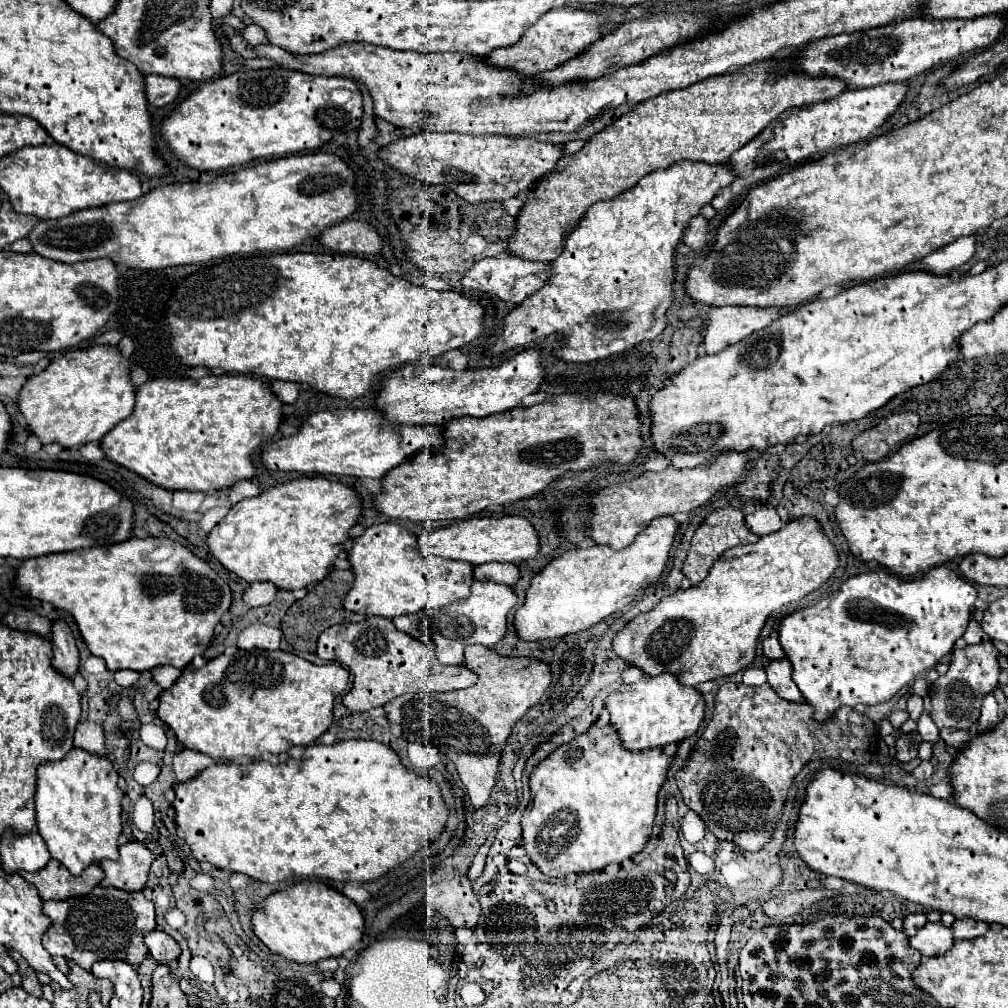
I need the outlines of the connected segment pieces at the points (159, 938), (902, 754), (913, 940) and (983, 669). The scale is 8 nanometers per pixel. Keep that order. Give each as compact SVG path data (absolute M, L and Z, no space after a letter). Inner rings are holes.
M160 929L148 931L144 943L148 945L152 957L154 957L158 963L168 965L172 959L178 959L178 957L180 957L180 947L178 947L178 943L176 943L168 933L164 933L164 931L160 931Z
M918 731L912 733L902 733L900 739L896 739L896 757L900 763L910 763L912 759L916 759L918 748L922 743L922 737Z
M926 923L922 931L918 931L914 937L910 937L910 945L914 945L918 951L922 951L928 957L944 955L954 945L950 927L944 927L942 923Z
M986 641L980 645L964 645L952 651L950 667L946 675L938 677L930 687L930 699L932 699L930 717L938 725L938 729L944 729L944 727L970 729L978 721L982 699L988 693L994 693L998 685L998 675L1000 675L998 655L1000 653L992 641Z

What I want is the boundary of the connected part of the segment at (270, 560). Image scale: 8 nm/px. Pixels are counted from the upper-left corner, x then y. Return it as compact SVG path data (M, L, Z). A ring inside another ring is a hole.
M298 477L236 503L206 543L224 567L244 581L270 581L294 591L316 585L330 573L360 513L362 503L352 487L326 477Z

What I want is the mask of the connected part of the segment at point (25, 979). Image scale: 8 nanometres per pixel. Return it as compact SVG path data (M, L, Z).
M10 949L8 953L10 953L10 957L18 963L18 973L20 973L20 977L22 977L22 987L24 987L30 995L42 997L42 989L40 989L40 983L38 983L38 979L36 979L34 969L30 969L30 965L26 965L26 961L22 961L22 955L20 955L20 953L14 953L14 949Z

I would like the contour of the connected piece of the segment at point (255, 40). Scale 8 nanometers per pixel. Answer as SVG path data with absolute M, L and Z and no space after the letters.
M250 23L246 29L244 29L244 35L242 35L250 45L258 45L258 43L270 43L268 37L266 37L266 31L254 23Z

